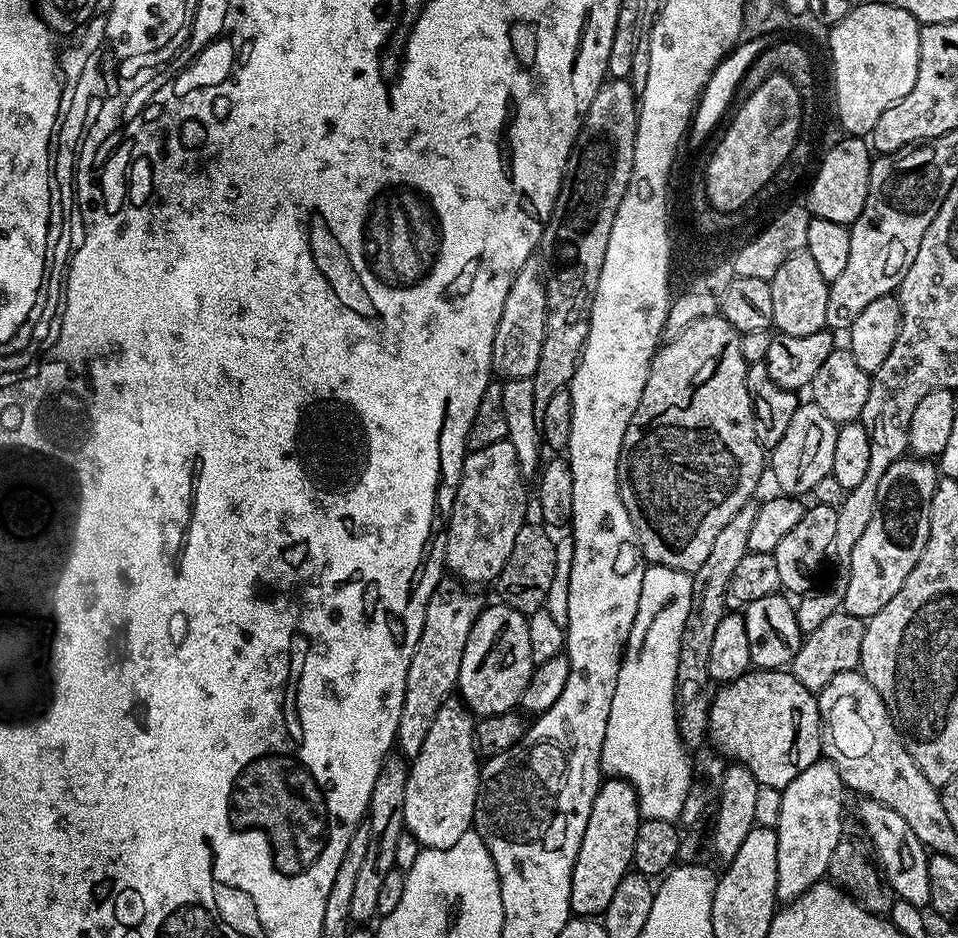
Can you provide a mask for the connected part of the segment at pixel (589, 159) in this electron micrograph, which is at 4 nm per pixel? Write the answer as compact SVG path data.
M605 79L598 94L594 94L594 102L590 102L590 110L586 110L584 125L564 167L552 217L544 225L538 256L542 261L548 313L542 354L538 354L536 373L530 378L534 386L536 420L542 418L550 397L571 385L584 352L594 294L606 258L606 242L610 242L610 226L614 226L614 214L618 214L618 206L622 206L634 170L637 119L638 92L631 79Z

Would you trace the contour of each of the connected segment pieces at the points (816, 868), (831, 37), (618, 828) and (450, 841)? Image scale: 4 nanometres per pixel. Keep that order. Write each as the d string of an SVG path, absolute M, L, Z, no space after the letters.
M826 758L806 766L806 770L802 770L802 774L779 793L780 817L774 822L778 846L777 901L794 901L810 890L810 886L825 879L834 846L838 846L838 838L846 827L844 795L846 789L842 778Z
M862 2L827 29L828 52L832 55L832 84L836 87L834 116L847 135L867 137L878 126L878 118L882 118L890 106L914 90L914 78L918 78L921 27L920 21L913 18L906 9L894 6L891 2Z
M608 778L603 781L594 798L594 806L590 810L590 822L586 822L586 834L582 834L582 846L578 850L578 858L572 871L572 889L570 902L573 913L580 918L596 918L610 906L610 898L614 898L614 890L618 890L618 882L632 868L632 851L634 838L638 834L641 822L640 805L636 803L636 792L624 780Z
M450 698L434 714L434 722L426 734L426 742L422 742L422 750L411 761L406 782L406 810L404 826L408 833L418 841L421 848L449 848L462 838L474 824L476 819L476 793L480 790L481 761L478 759L474 742L473 713L459 699Z

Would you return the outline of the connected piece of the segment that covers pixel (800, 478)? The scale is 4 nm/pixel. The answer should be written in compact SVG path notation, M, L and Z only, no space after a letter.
M811 402L801 403L794 410L794 418L790 418L790 426L786 434L782 434L782 442L771 449L770 476L776 479L776 484L785 496L798 496L801 498L815 493L818 482L822 478L831 476L834 466L834 442L836 441L836 423L817 404Z

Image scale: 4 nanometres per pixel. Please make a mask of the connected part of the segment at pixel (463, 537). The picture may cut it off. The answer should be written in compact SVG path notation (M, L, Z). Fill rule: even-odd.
M507 439L493 442L491 446L482 446L482 450L474 450L465 455L456 497L452 503L452 513L448 515L448 533L444 543L447 571L457 581L468 586L491 585L500 575L502 566L506 566L506 558L510 558L510 550L514 550L514 538L518 538L518 530L526 523L527 516L524 515L528 512L528 504L530 508L530 492L529 489L528 492L524 489L524 484L526 478L520 472L518 454Z

